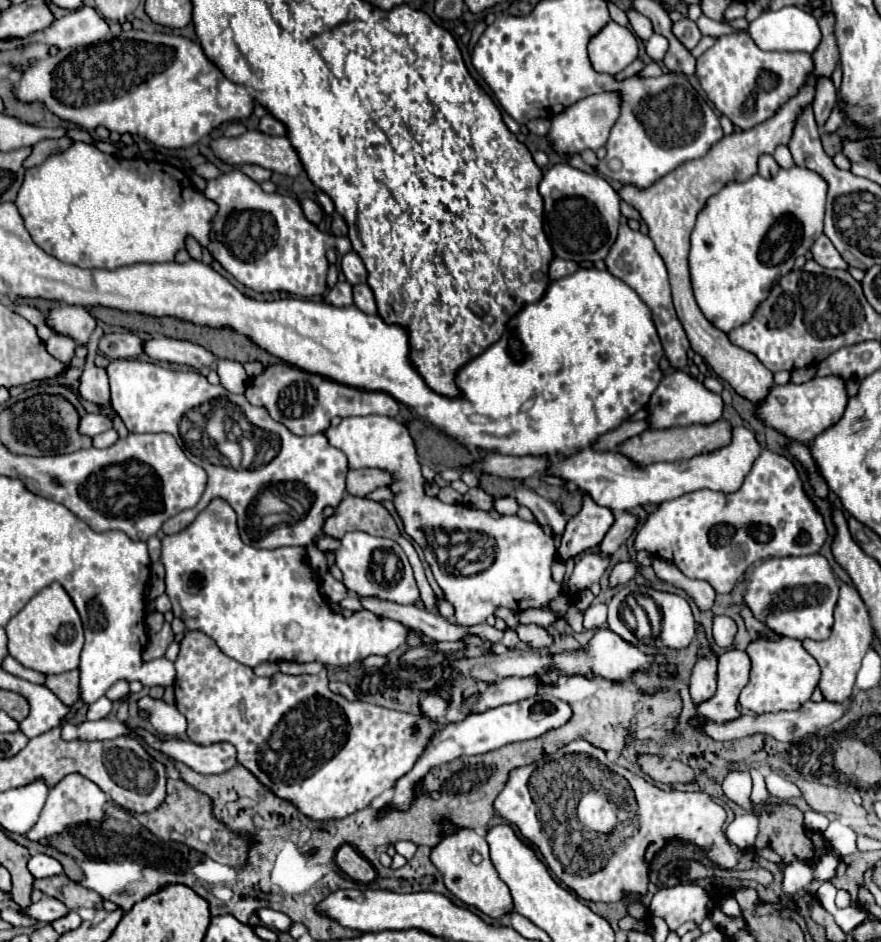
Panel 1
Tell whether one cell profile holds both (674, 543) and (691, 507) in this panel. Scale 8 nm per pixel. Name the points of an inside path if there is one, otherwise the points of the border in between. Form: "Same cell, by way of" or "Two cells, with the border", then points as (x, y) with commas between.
Same cell, by way of (670, 511)

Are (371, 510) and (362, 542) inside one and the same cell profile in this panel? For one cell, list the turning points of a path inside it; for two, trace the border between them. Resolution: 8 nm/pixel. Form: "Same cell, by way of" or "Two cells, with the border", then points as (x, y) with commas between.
Two cells, with the border (340, 540), (346, 533), (363, 531), (377, 538), (390, 538), (396, 541), (408, 556), (421, 597)

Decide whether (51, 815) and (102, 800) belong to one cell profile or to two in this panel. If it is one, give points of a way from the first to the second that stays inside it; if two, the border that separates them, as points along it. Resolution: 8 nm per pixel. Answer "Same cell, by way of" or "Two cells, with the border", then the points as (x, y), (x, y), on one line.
Same cell, by way of (61, 813), (81, 805)

